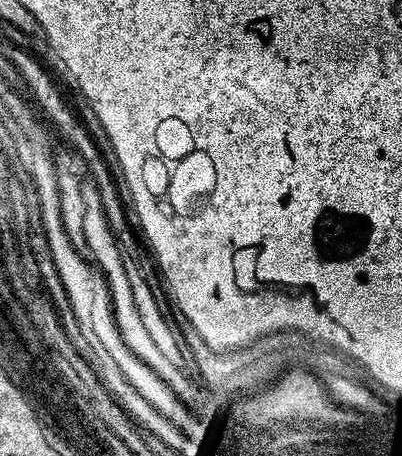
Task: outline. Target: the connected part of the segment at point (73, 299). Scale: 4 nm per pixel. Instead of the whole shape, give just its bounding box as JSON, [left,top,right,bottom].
[34,172,191,435]

